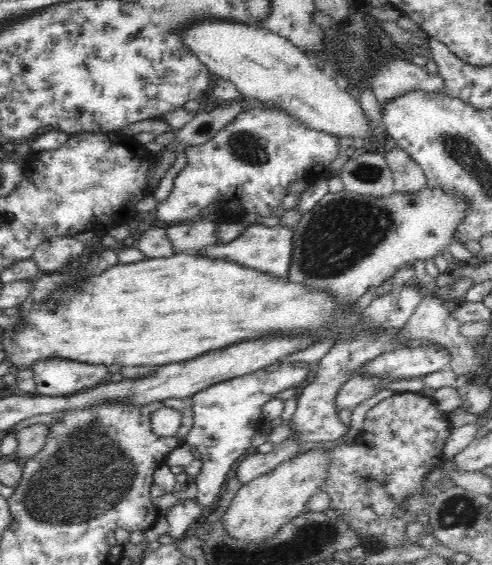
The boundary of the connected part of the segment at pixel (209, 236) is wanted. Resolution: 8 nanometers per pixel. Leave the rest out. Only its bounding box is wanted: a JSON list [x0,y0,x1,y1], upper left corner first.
[167,218,219,254]

